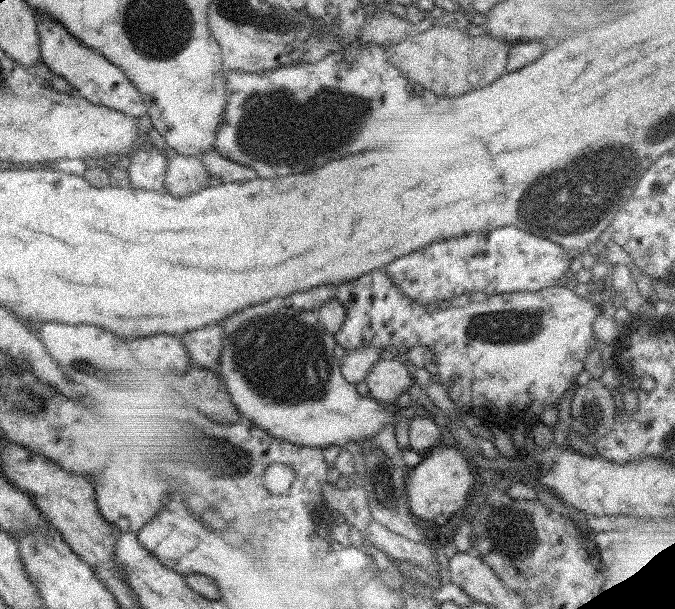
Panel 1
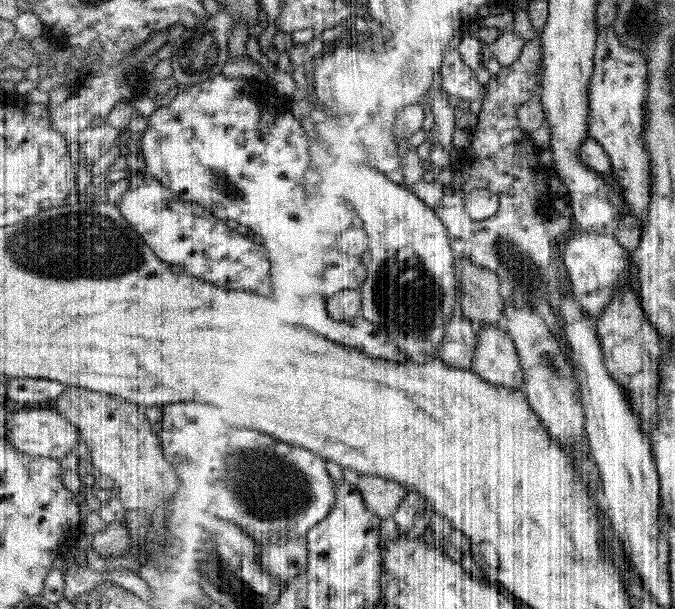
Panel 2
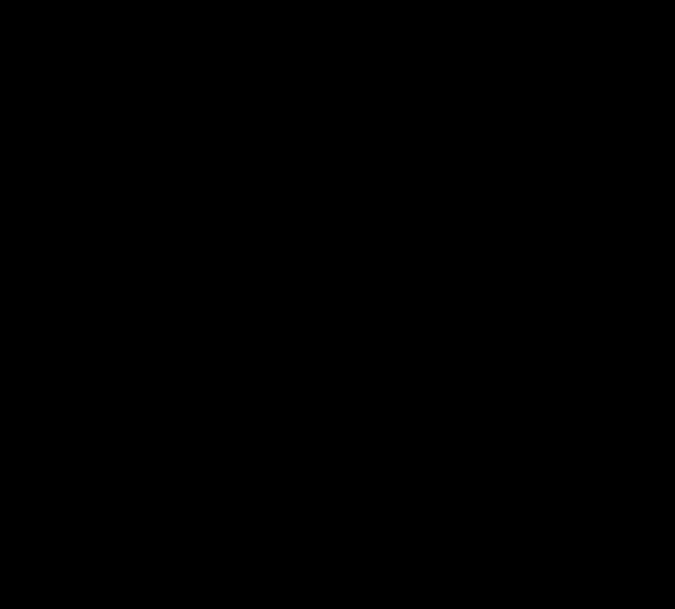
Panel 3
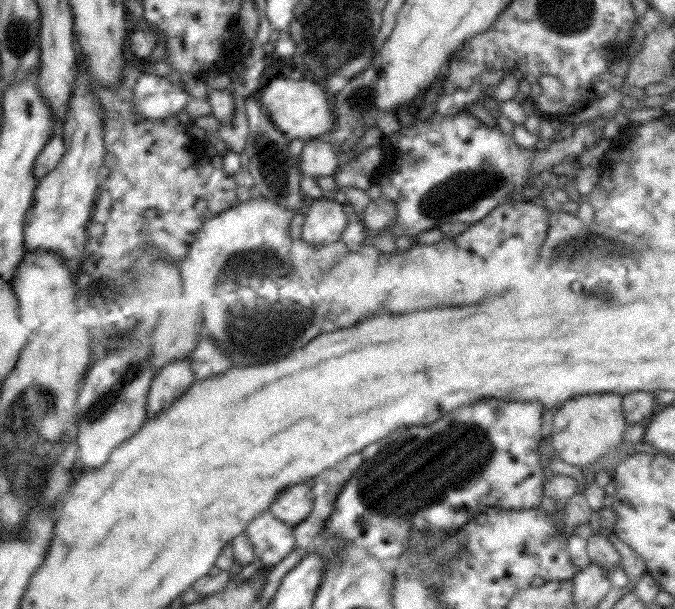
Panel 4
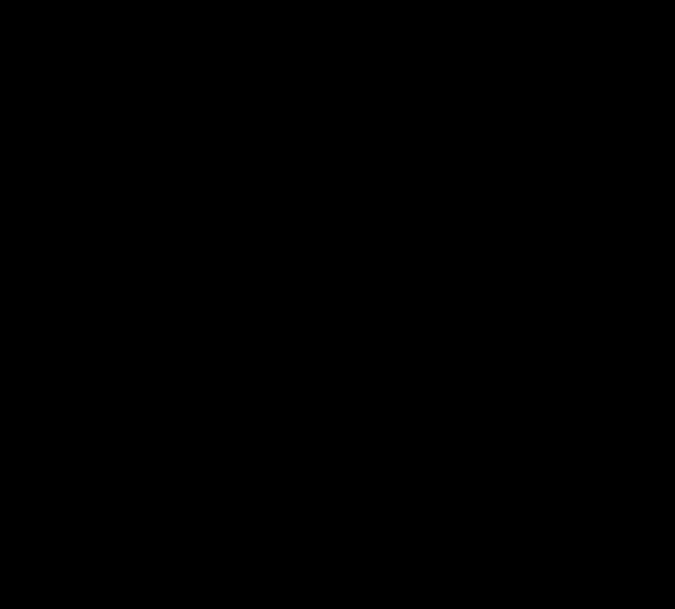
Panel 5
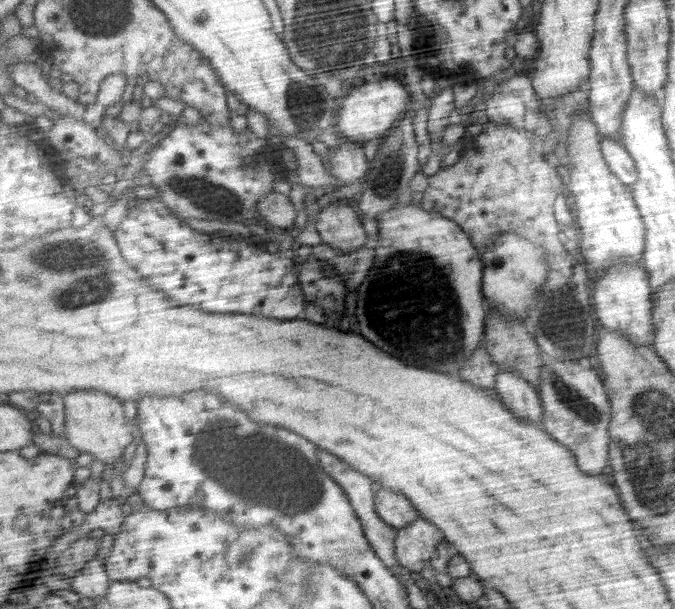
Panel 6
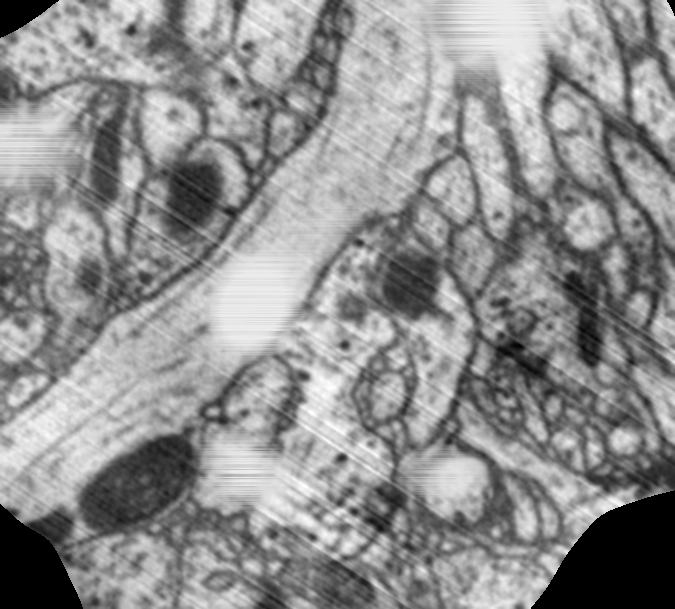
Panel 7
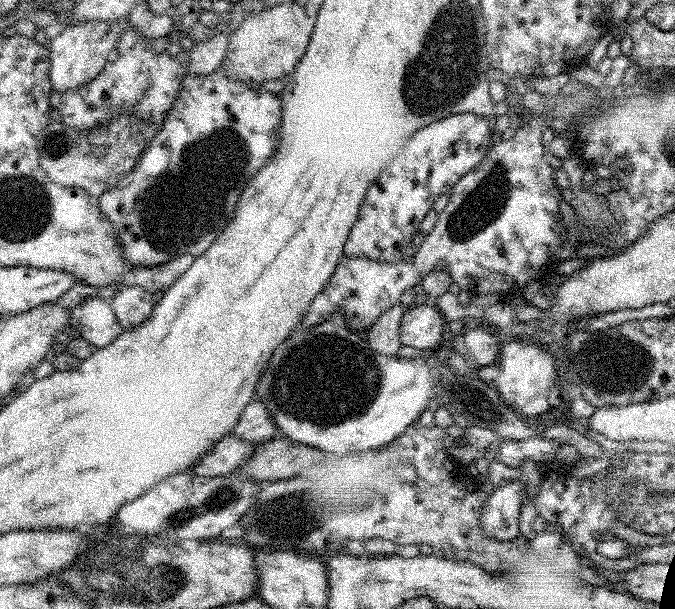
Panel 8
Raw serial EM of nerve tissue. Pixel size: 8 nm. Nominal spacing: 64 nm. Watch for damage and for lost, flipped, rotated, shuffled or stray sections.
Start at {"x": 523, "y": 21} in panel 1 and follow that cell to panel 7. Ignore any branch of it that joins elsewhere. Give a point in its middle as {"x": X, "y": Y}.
{"x": 13, "y": 339}

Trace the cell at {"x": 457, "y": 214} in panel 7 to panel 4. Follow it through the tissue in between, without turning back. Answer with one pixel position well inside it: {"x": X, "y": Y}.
{"x": 174, "y": 379}

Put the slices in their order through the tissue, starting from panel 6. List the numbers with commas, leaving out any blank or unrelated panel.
6, 4, 8, 1, 2, 7

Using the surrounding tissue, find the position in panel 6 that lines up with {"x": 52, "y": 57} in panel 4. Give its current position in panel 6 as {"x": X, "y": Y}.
{"x": 611, "y": 56}

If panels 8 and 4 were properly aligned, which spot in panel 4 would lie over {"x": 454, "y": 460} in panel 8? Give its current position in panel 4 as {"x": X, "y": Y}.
{"x": 205, "y": 153}

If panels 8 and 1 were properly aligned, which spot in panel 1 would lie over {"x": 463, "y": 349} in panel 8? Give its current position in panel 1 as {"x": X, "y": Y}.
{"x": 403, "y": 421}

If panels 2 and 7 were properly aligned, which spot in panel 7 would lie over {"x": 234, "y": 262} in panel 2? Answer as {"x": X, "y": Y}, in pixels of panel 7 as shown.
{"x": 264, "y": 389}

